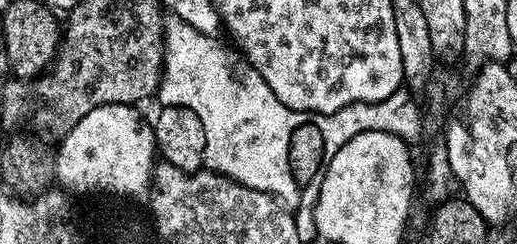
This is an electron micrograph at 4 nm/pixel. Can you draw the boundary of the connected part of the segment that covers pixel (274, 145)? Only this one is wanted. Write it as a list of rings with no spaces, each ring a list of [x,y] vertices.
[[[172,18],[165,23],[164,26],[164,74],[160,81],[160,91],[158,93],[159,103],[163,106],[186,106],[190,110],[194,110],[194,114],[198,114],[198,118],[202,118],[202,130],[206,130],[206,154],[204,155],[204,168],[209,172],[216,172],[220,176],[227,176],[230,180],[237,180],[242,186],[253,188],[259,192],[271,192],[281,204],[289,209],[296,210],[300,204],[301,185],[296,183],[294,174],[290,168],[290,136],[294,134],[294,130],[299,124],[305,123],[305,113],[296,112],[292,108],[287,108],[282,102],[278,102],[278,98],[274,94],[274,90],[270,90],[270,86],[266,86],[266,82],[258,75],[257,72],[249,71],[248,81],[243,84],[238,77],[232,73],[232,68],[228,64],[216,64],[216,43],[213,37],[202,34],[190,26],[186,22]]]

